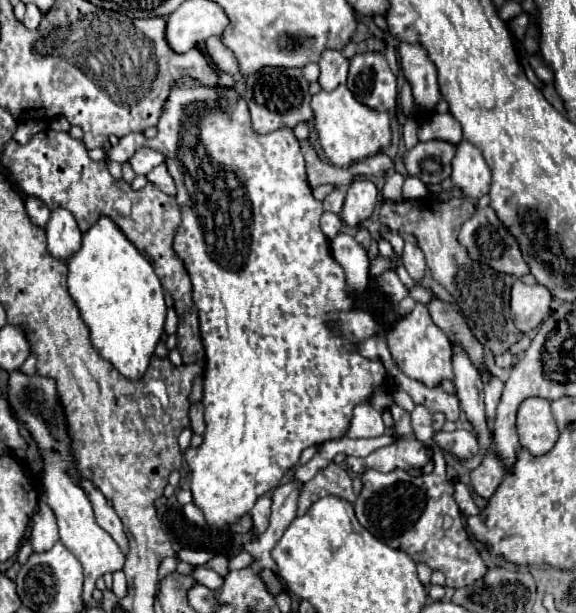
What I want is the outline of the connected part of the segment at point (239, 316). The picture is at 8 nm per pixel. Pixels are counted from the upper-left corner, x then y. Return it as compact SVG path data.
M180 79L178 85L172 89L166 105L164 105L164 113L158 121L158 135L152 139L147 139L143 132L130 133L122 137L116 146L111 146L110 159L123 163L126 159L130 159L136 149L140 147L152 147L158 149L160 153L166 155L166 165L170 175L176 181L176 199L182 211L182 223L180 229L174 237L174 251L176 255L184 261L192 285L194 285L194 305L198 307L198 315L200 315L200 331L202 331L202 343L206 349L206 371L204 371L204 421L206 421L206 433L204 433L204 443L196 449L188 449L184 451L184 457L190 465L190 491L192 491L192 503L196 507L202 509L206 523L212 529L222 529L228 527L232 523L236 523L242 515L246 515L256 499L272 489L278 487L280 479L284 477L284 473L292 467L298 465L300 461L300 453L306 447L324 443L328 439L340 439L342 435L346 435L350 419L352 419L352 409L358 403L364 403L370 399L370 395L374 393L376 387L386 385L386 369L380 361L370 361L362 355L358 355L354 351L354 345L370 335L376 333L384 333L390 353L394 357L394 361L400 365L400 369L410 377L416 379L420 383L424 383L426 387L434 387L438 385L442 379L452 379L452 349L448 343L448 337L444 335L444 331L440 327L436 327L428 315L428 309L418 303L416 309L408 315L402 317L396 325L392 325L392 329L388 329L384 323L378 323L374 319L372 313L364 313L362 309L356 307L354 297L350 297L350 293L346 291L346 281L344 281L344 271L342 267L336 263L336 259L332 257L332 253L328 251L328 239L324 237L324 233L318 227L320 215L324 213L322 209L322 201L316 201L312 197L310 185L306 181L306 167L304 167L304 157L300 153L300 143L296 141L292 129L278 129L274 133L268 135L258 135L252 131L250 127L250 113L248 113L248 105L246 101L234 91L234 89L226 89L226 87L202 87L200 83L196 83L194 79Z

